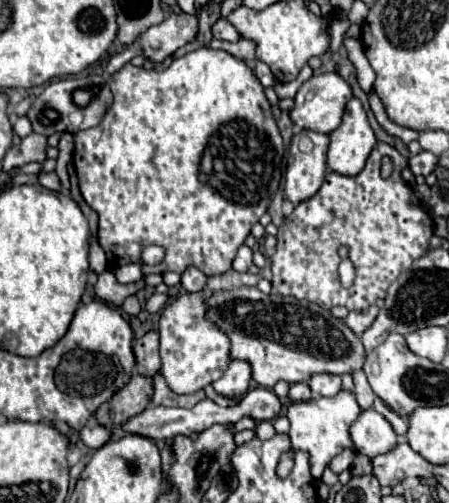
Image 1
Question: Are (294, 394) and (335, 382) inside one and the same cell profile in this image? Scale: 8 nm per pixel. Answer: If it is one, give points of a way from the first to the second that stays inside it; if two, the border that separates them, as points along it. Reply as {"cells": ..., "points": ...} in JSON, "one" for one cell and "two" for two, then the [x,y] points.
{"cells":"two","points":[[307,382],[307,384],[310,386],[310,389],[312,390],[313,396]]}

